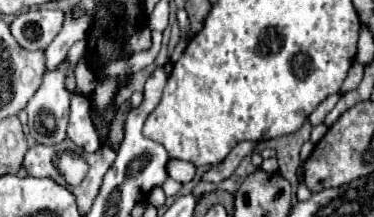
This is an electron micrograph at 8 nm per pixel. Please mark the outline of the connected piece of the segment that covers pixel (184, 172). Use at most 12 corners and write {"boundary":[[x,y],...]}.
{"boundary":[[179,159],[167,161],[167,173],[179,183],[195,175],[195,167]]}

